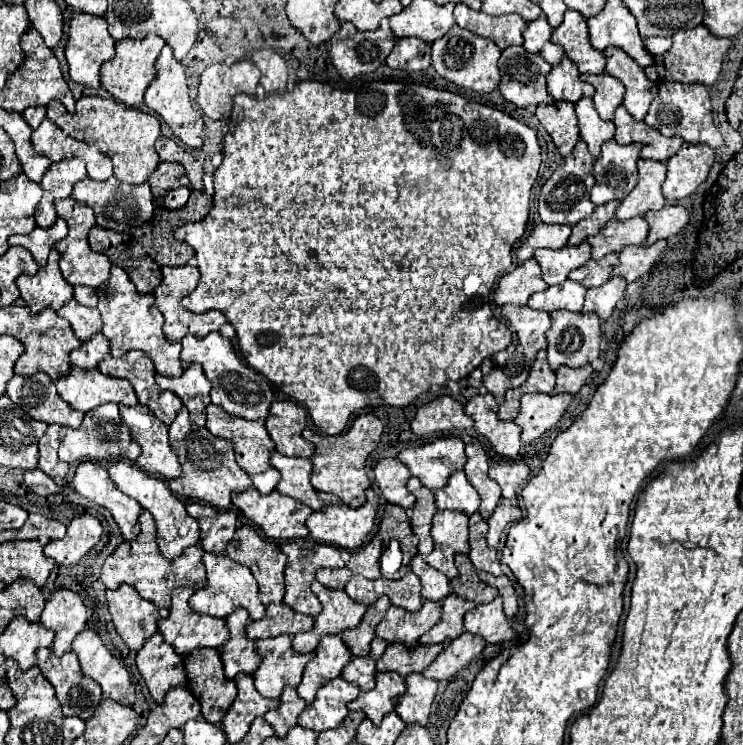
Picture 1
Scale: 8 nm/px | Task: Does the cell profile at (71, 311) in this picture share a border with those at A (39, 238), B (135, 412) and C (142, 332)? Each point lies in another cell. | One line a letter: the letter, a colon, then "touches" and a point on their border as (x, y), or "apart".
A: apart
B: apart
C: touches (100, 318)

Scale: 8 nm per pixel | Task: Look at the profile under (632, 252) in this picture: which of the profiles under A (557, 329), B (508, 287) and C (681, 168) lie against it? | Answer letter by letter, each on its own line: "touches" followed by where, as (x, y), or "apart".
A: apart
B: apart
C: apart

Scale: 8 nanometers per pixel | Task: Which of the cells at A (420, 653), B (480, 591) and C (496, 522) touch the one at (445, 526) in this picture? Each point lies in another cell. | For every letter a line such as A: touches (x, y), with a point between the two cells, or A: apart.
A: apart
B: touches (455, 564)
C: apart

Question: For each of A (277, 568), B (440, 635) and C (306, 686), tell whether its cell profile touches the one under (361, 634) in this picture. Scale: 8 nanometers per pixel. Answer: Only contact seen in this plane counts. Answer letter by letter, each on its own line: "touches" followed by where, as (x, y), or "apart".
A: apart
B: apart
C: touches (346, 645)

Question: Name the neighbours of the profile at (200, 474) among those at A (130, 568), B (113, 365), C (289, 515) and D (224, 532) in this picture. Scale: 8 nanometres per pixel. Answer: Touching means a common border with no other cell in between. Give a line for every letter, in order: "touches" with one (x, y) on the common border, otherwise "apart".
A: apart
B: touches (175, 416)
C: touches (237, 491)
D: touches (207, 504)

